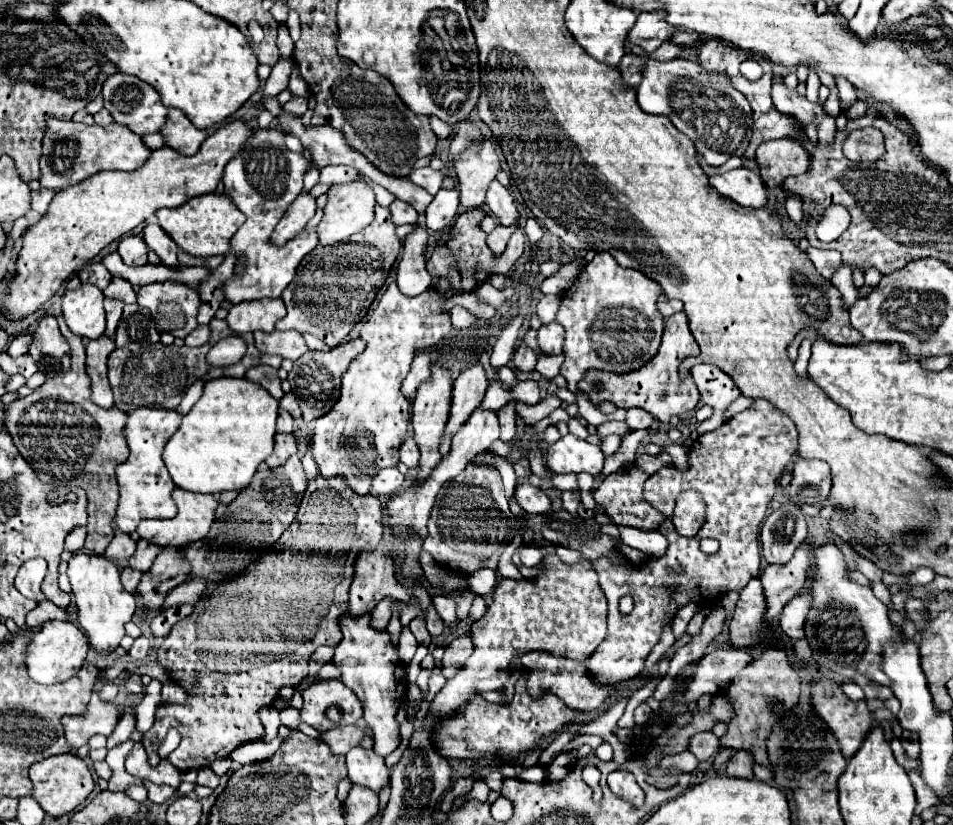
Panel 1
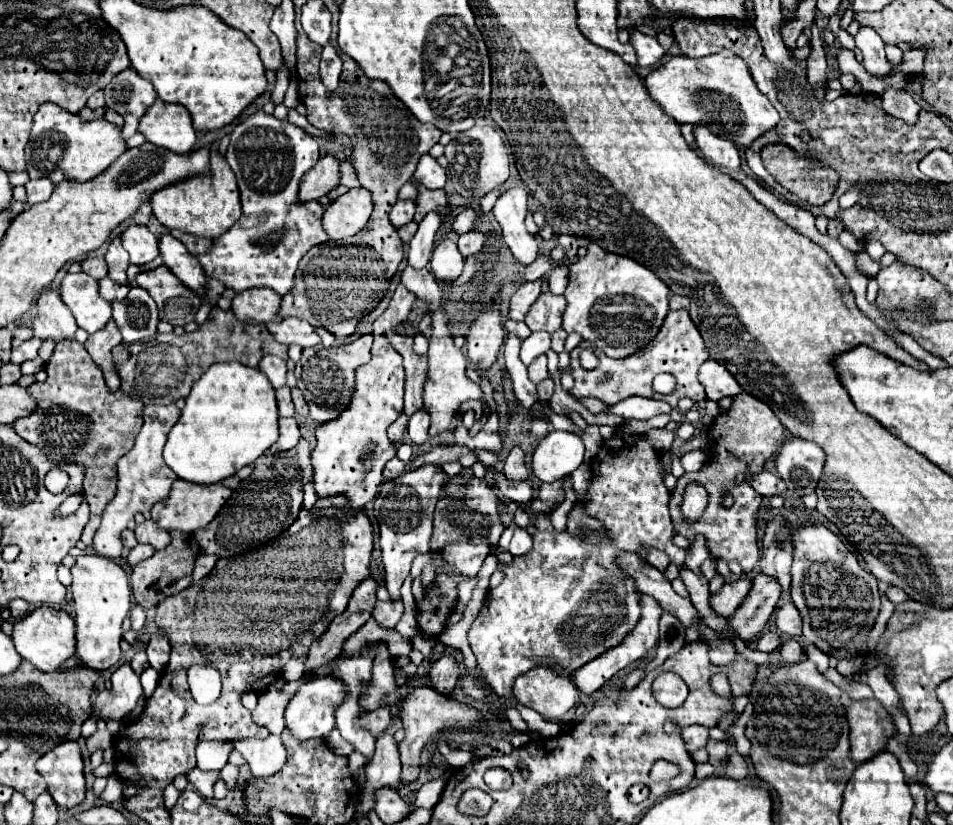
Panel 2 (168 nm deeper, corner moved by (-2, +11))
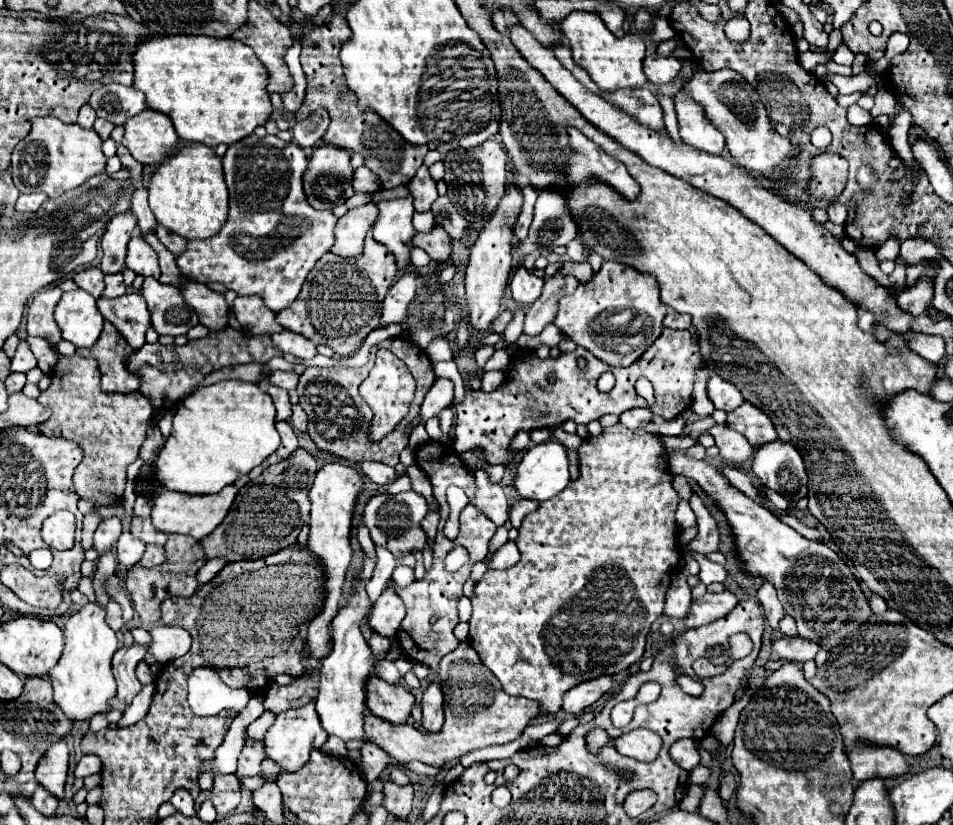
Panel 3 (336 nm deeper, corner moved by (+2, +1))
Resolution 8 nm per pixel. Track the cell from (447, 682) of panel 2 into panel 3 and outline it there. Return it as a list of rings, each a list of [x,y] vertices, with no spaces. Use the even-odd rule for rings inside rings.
[[[437,682],[427,684],[423,698],[421,698],[421,710],[423,710],[423,728],[427,732],[439,732],[443,726],[443,692]]]

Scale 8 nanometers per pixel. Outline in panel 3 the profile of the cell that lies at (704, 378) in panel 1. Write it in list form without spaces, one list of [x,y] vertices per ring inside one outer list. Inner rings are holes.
[[[711,376],[707,382],[707,394],[711,398],[711,402],[715,404],[715,408],[731,412],[735,408],[739,408],[743,404],[743,396],[741,392],[727,380],[719,378],[719,376]]]

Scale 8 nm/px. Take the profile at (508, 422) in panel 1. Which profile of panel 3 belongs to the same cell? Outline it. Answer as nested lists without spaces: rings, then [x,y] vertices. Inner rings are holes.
[[[525,498],[517,500],[517,502],[511,506],[511,510],[509,510],[513,528],[519,528],[523,516],[527,516],[529,512],[533,512],[533,510],[537,510],[537,508],[539,508],[539,502],[537,502],[537,500],[525,500]]]

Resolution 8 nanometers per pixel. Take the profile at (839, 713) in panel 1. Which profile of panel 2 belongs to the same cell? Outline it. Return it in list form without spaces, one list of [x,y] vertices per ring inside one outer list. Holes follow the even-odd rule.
[[[877,700],[853,702],[847,708],[847,720],[851,726],[851,756],[857,764],[863,764],[875,754],[887,750],[895,726]]]

